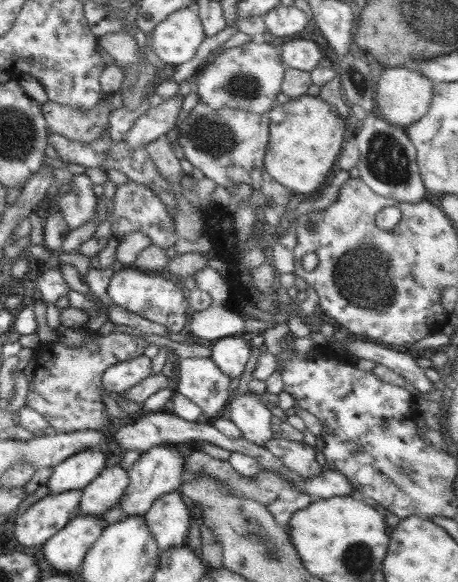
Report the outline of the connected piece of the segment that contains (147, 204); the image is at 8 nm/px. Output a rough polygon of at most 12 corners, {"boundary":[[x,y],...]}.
{"boundary":[[130,180],[117,186],[113,234],[97,255],[101,269],[133,232],[166,252],[177,240],[174,216],[157,192]]}

